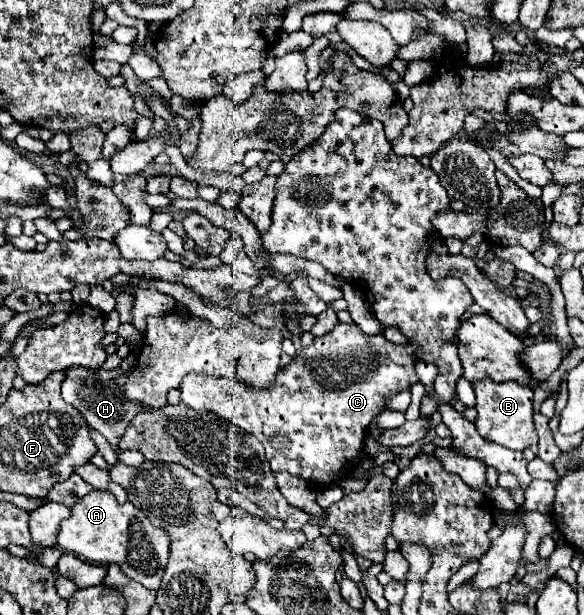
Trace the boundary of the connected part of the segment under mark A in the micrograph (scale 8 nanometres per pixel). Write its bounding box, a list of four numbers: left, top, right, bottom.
[56,490,170,590]

